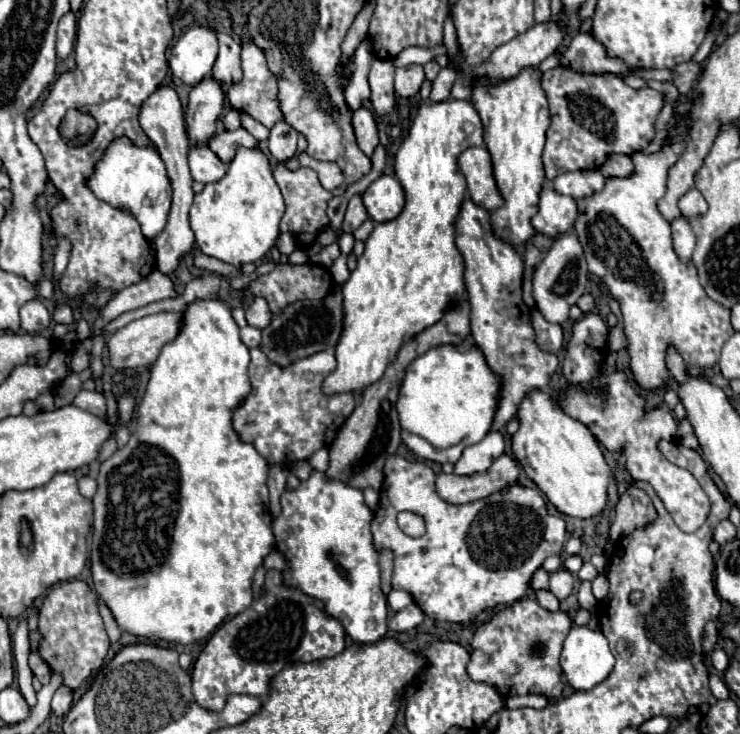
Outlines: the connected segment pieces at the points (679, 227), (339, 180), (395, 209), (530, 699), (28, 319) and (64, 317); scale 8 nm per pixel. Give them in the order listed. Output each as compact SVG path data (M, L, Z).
M676 217L672 223L672 241L674 241L674 251L682 261L690 261L694 245L696 245L696 235L688 223L686 217Z
M300 153L298 161L302 167L311 167L315 170L321 185L327 190L334 190L344 182L342 171L336 163L312 159L308 153Z
M380 175L362 195L364 207L368 215L376 221L390 221L396 215L400 215L404 207L404 189L398 183L398 179L390 175Z
M526 695L520 697L520 707L534 707L534 709L544 709L548 705L548 699L542 695Z
M32 299L24 303L24 307L20 307L20 327L26 333L40 333L48 327L48 323L50 323L50 313L42 305L42 301Z
M58 303L56 309L54 309L52 319L54 319L54 323L70 325L74 321L73 310L68 303Z

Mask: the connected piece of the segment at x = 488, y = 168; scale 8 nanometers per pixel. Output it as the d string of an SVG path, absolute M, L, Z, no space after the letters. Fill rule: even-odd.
M486 147L466 149L460 155L458 165L468 181L470 199L488 211L496 211L504 203L504 199L500 197L500 191L496 187L488 149Z

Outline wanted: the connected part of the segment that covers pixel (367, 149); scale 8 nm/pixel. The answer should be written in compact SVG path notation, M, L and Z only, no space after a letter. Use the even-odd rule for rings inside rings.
M364 107L358 109L352 115L352 127L354 127L358 147L366 153L366 157L372 157L372 153L374 153L374 149L378 145L378 131L376 131L372 111L364 109Z

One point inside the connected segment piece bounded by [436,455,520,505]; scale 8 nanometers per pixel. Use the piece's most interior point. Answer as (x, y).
(454, 489)

